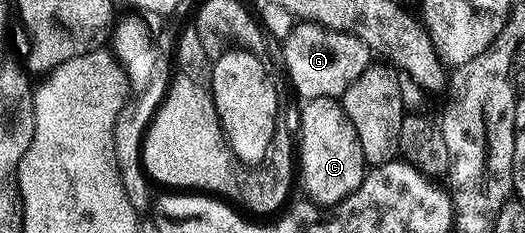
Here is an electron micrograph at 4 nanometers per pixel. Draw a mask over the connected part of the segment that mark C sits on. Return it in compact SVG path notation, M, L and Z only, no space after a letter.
M328 96L327 98L315 98L306 100L301 108L301 136L299 132L299 144L301 140L301 180L305 183L305 192L310 201L318 206L336 206L346 200L353 191L363 182L367 165L363 146L359 146L359 138L355 134L355 126L347 118L345 109L341 106L340 99Z

